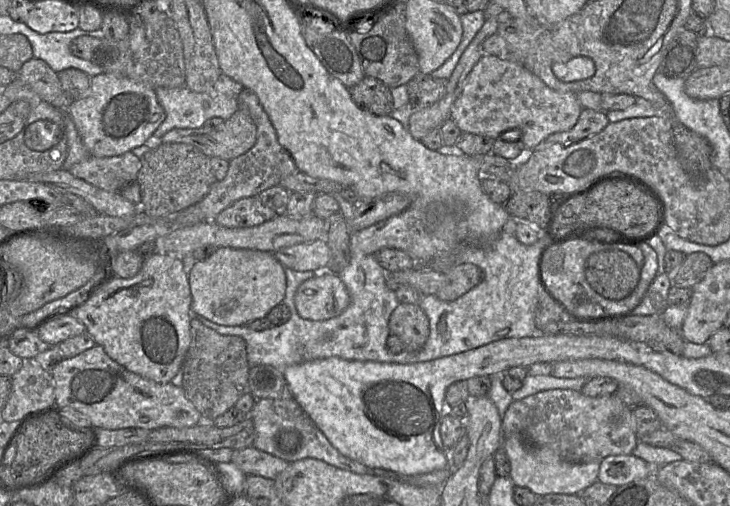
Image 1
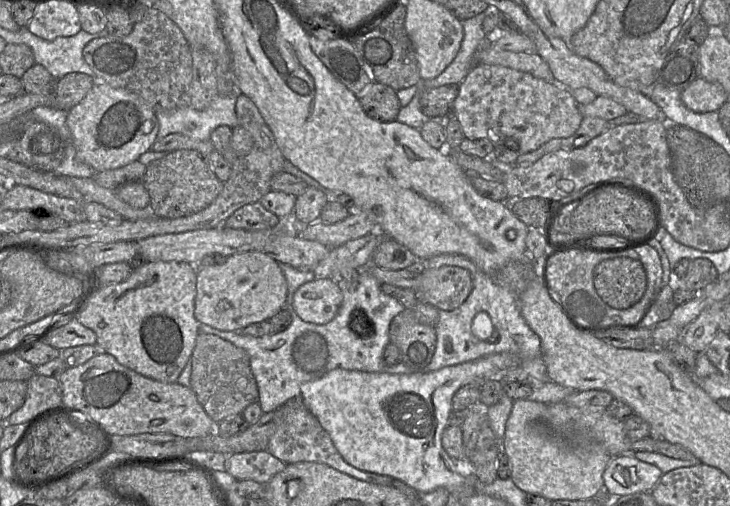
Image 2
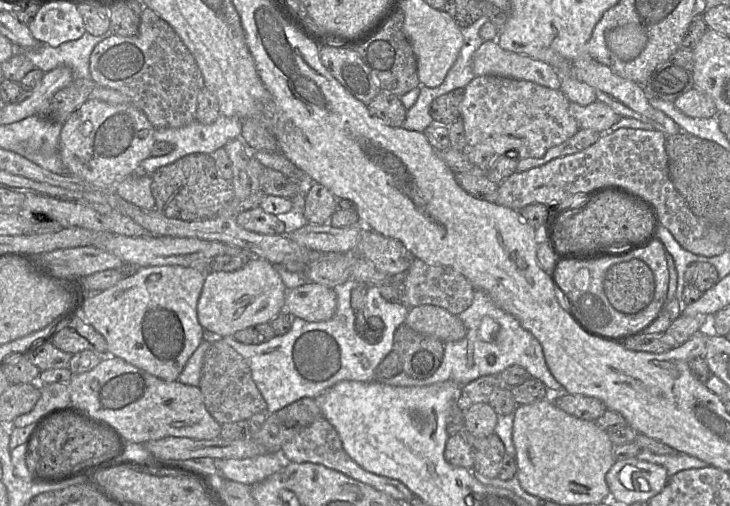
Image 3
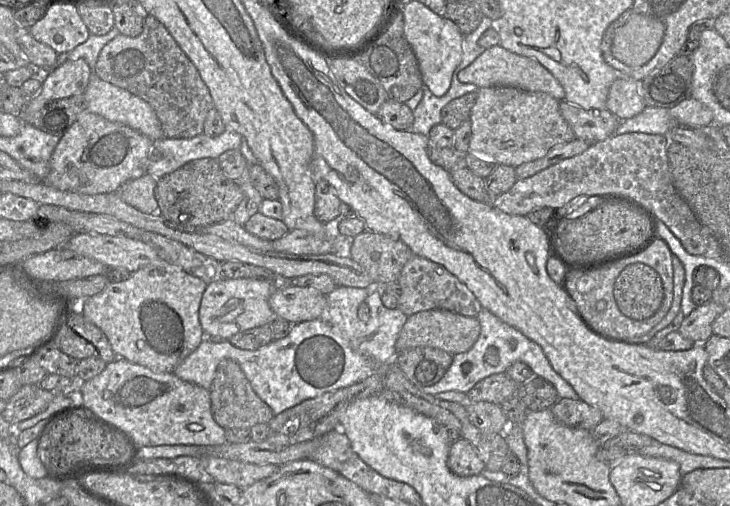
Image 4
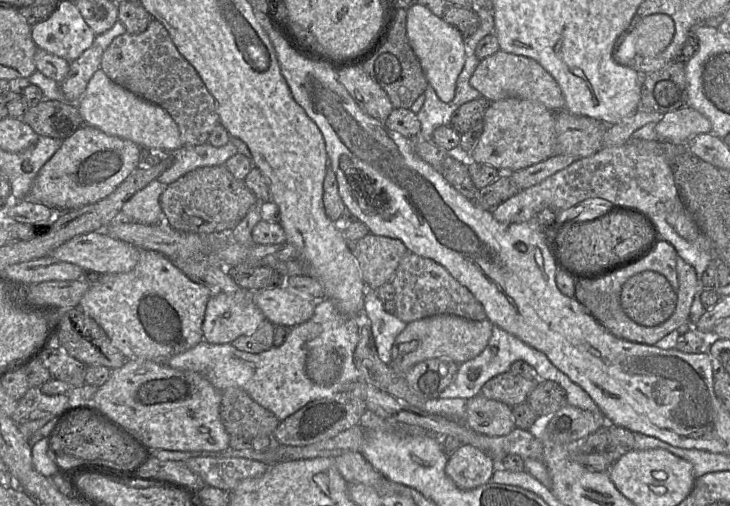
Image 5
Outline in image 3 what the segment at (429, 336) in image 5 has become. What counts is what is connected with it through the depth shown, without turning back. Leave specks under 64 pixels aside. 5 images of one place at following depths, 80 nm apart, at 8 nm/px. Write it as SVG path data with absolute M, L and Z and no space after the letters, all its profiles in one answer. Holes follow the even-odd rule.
M435 305L409 308L405 323L413 330L437 337L442 342L459 341L466 336L466 328L458 315Z

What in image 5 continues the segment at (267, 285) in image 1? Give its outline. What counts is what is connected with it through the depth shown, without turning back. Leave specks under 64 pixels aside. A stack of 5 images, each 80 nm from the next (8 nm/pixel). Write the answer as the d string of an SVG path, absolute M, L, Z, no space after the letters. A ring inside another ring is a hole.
M242 288L232 294L214 292L206 306L203 340L231 344L240 336L254 333L267 321L254 303L254 293Z

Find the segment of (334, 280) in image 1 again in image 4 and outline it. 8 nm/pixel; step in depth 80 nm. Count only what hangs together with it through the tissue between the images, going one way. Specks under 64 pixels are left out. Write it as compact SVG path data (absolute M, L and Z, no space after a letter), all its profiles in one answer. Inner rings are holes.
M293 285L277 286L269 297L269 305L275 318L291 324L320 317L327 305L327 295L312 287Z

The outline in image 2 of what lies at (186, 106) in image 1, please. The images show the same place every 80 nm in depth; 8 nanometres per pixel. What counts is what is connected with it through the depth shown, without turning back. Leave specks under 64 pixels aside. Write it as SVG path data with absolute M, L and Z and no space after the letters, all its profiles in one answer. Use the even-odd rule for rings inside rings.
M239 92L227 96L219 95L204 110L191 106L167 110L162 107L155 110L159 130L157 139L172 133L181 133L194 140L209 140L212 132L221 125L231 129L238 124L236 115L236 98Z

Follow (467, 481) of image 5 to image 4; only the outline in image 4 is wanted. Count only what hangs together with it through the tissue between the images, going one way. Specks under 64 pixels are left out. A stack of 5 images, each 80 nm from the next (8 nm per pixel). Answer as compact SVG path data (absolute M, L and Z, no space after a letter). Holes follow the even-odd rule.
M459 438L450 445L447 466L459 476L480 475L485 469L485 464L475 447L464 438Z

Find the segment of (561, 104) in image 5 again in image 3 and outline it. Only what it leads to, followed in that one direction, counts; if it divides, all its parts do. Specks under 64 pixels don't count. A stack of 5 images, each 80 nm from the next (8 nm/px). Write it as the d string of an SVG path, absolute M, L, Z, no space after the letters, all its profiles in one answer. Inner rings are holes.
M496 40L485 41L473 57L475 76L493 75L526 80L554 90L561 90L560 79L547 63L502 49Z

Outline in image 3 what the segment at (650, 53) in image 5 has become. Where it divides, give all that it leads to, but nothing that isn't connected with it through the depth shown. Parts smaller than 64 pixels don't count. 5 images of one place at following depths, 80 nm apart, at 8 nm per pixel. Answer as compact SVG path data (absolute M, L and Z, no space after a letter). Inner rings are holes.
M628 23L618 26L606 34L610 51L622 61L637 58L648 42L645 30L639 25Z

